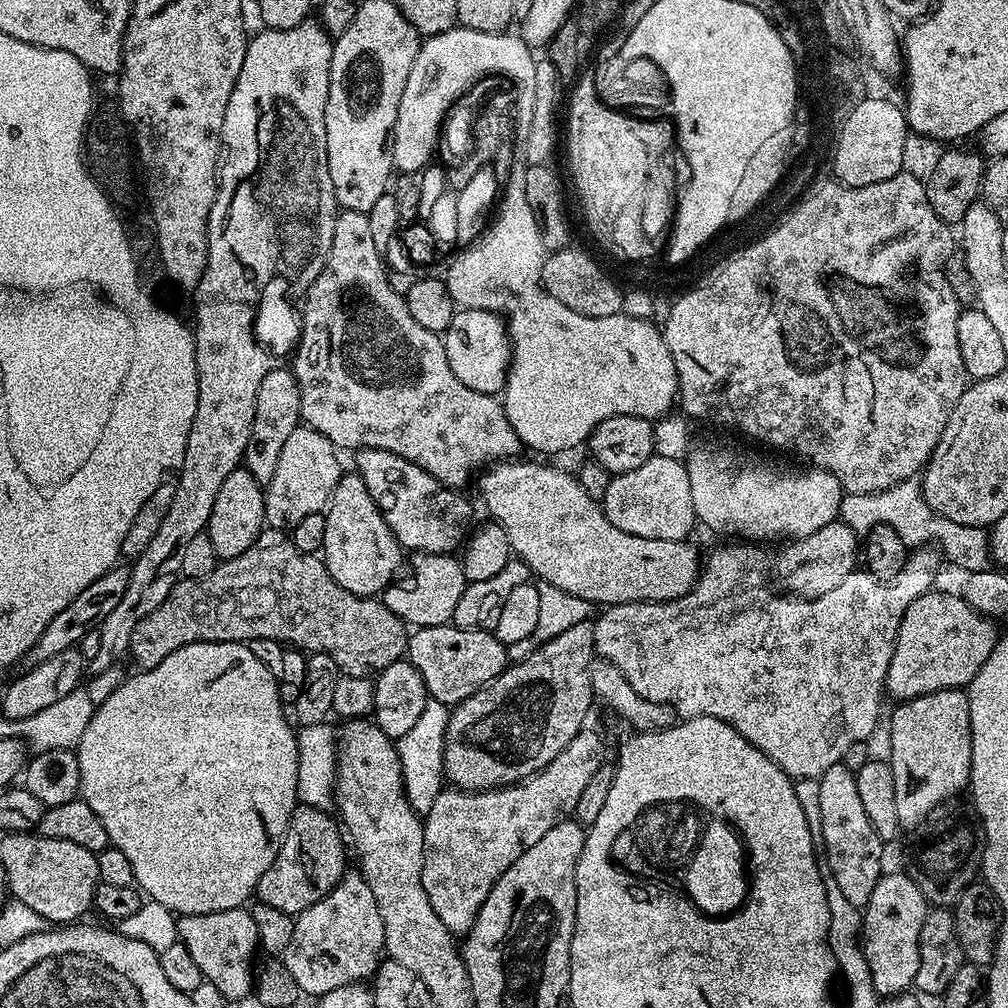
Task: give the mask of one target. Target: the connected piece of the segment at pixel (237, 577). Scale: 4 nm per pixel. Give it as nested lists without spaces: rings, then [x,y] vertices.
[[[265,527],[264,531],[254,542],[254,546],[250,546],[250,550],[246,550],[242,554],[238,554],[238,558],[230,558],[223,562],[217,563],[208,576],[199,578],[180,578],[176,585],[171,585],[166,594],[166,602],[162,602],[162,606],[158,606],[158,610],[154,610],[150,614],[146,614],[146,618],[142,618],[142,622],[138,622],[137,628],[134,630],[134,638],[130,649],[130,660],[137,665],[137,669],[153,668],[162,662],[162,658],[169,656],[174,650],[178,650],[187,644],[194,644],[197,640],[205,640],[206,642],[251,642],[254,640],[278,640],[285,645],[291,646],[297,650],[303,650],[305,653],[325,652],[330,654],[330,658],[334,658],[334,662],[340,668],[341,673],[345,676],[365,676],[371,677],[373,674],[380,672],[386,666],[390,666],[390,662],[398,662],[408,651],[408,638],[410,632],[400,617],[392,613],[387,606],[384,605],[383,599],[373,598],[370,596],[355,596],[346,590],[342,590],[342,586],[338,586],[338,582],[334,582],[330,578],[330,574],[326,570],[323,559],[319,555],[310,552],[300,552],[292,544],[291,539],[283,531],[275,528]]]

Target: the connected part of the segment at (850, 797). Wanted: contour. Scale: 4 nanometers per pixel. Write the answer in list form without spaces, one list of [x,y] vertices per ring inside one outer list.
[[[843,762],[830,766],[826,774],[819,776],[818,787],[824,843],[822,856],[829,862],[830,874],[834,874],[838,890],[842,890],[842,895],[852,905],[863,910],[886,868],[885,841],[878,838],[874,826],[870,826],[870,818],[866,818],[866,809],[862,807],[862,797],[858,794],[856,773],[851,772]]]

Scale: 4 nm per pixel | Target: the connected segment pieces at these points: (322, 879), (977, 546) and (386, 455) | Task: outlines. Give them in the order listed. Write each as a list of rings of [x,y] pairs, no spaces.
[[[300,804],[292,812],[288,829],[282,838],[282,846],[278,850],[270,870],[266,870],[266,874],[262,874],[256,887],[254,896],[259,903],[274,906],[274,910],[295,914],[314,906],[314,902],[318,902],[323,896],[330,894],[330,890],[334,890],[334,886],[346,874],[346,867],[344,868],[346,840],[342,835],[341,825],[335,819],[332,821],[328,815],[329,813],[323,808],[311,808],[305,804]]]
[[[915,479],[903,480],[881,492],[841,495],[839,519],[850,525],[860,538],[867,536],[870,530],[874,530],[874,526],[889,524],[909,550],[935,545],[947,563],[949,560],[954,567],[964,568],[965,573],[977,572],[990,564],[989,533],[978,526],[950,522],[950,518],[935,512],[925,502],[924,489]]]
[[[360,448],[355,456],[356,474],[366,483],[402,548],[420,554],[453,555],[467,541],[472,508],[463,493],[438,483],[424,468],[385,448]]]

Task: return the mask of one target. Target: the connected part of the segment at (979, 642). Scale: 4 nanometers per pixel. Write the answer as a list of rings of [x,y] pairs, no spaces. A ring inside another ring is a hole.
[[[933,590],[910,602],[900,623],[884,683],[893,701],[913,700],[947,688],[967,689],[986,658],[990,658],[990,650],[994,650],[998,639],[997,621],[974,610],[963,596],[952,592]]]

